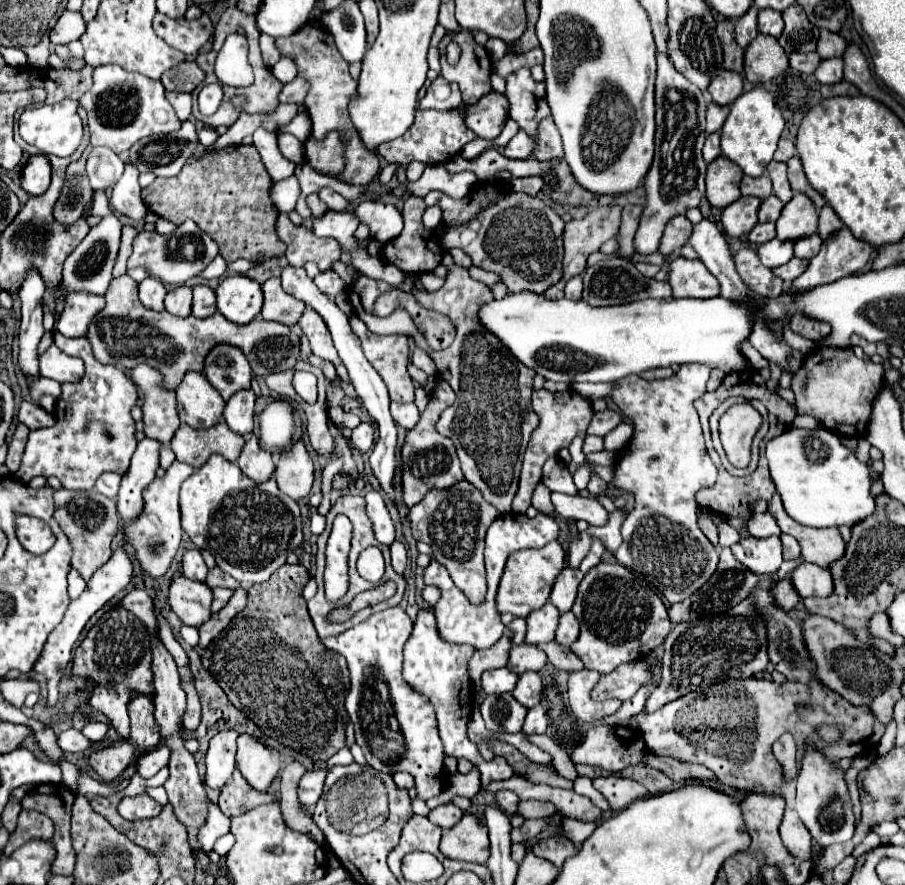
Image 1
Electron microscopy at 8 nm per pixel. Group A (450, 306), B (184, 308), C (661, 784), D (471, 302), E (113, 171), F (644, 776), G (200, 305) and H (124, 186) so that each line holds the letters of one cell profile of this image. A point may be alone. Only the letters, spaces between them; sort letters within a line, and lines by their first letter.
A D
B
C F
E
G
H

